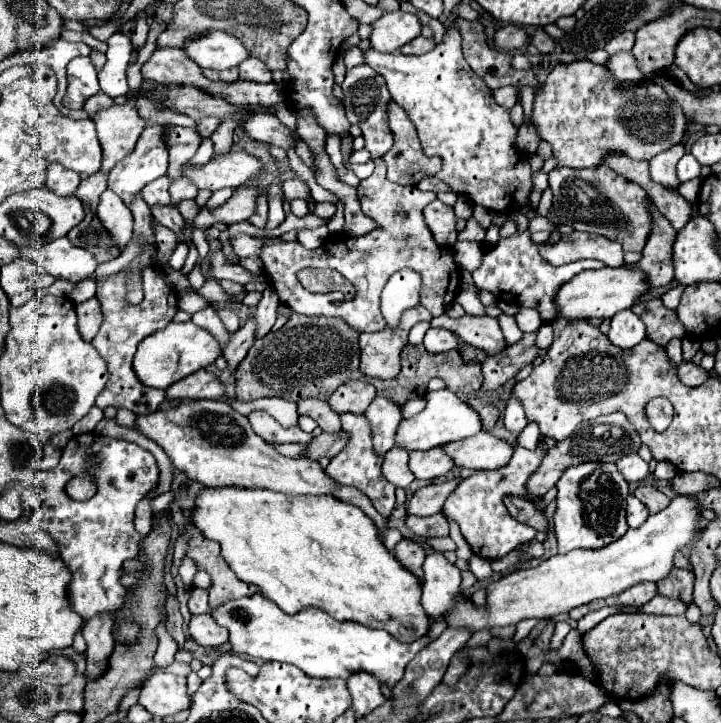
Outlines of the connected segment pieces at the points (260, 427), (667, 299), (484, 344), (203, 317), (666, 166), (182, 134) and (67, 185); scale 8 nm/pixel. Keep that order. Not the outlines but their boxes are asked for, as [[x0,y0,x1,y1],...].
[[250,412,312,444],[662,286,684,310],[430,314,506,356],[192,306,230,348],[650,144,684,190],[166,126,202,178],[46,164,80,196]]

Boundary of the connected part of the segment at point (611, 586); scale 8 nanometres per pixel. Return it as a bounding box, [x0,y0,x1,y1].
[422,496,702,632]

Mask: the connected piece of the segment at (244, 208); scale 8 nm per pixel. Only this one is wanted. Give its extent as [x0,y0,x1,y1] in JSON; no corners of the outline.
[194,188,258,228]

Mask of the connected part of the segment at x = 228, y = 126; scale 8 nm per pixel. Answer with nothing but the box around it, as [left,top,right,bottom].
[210,118,238,154]

